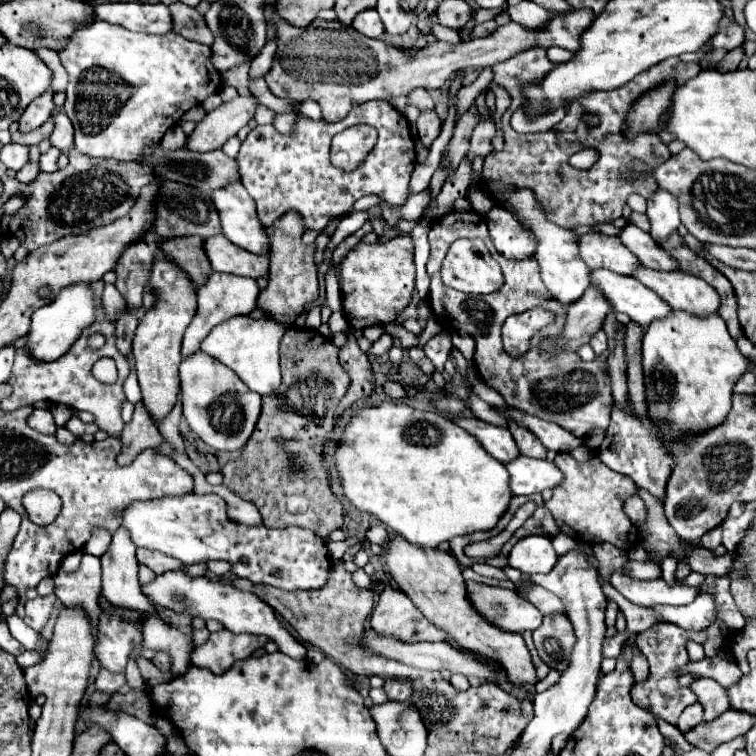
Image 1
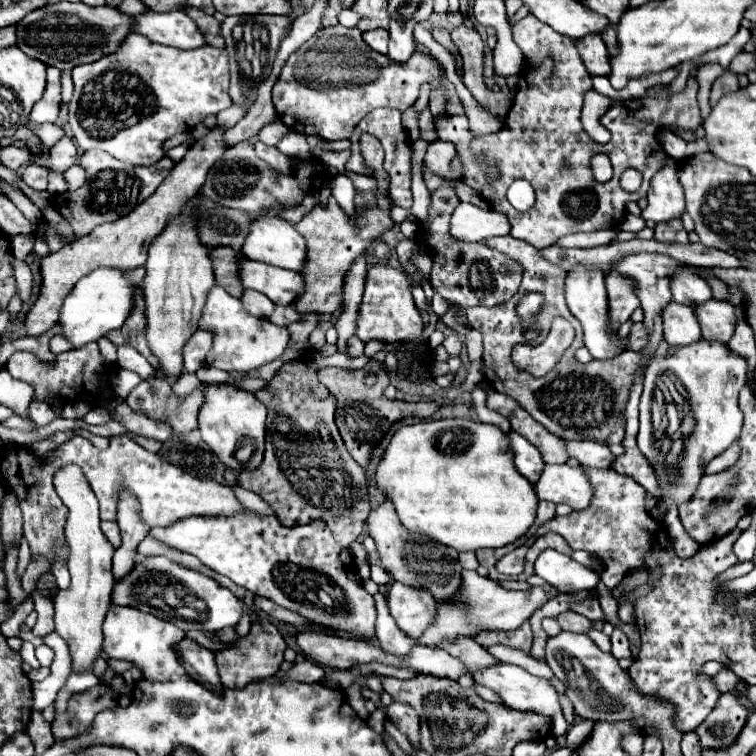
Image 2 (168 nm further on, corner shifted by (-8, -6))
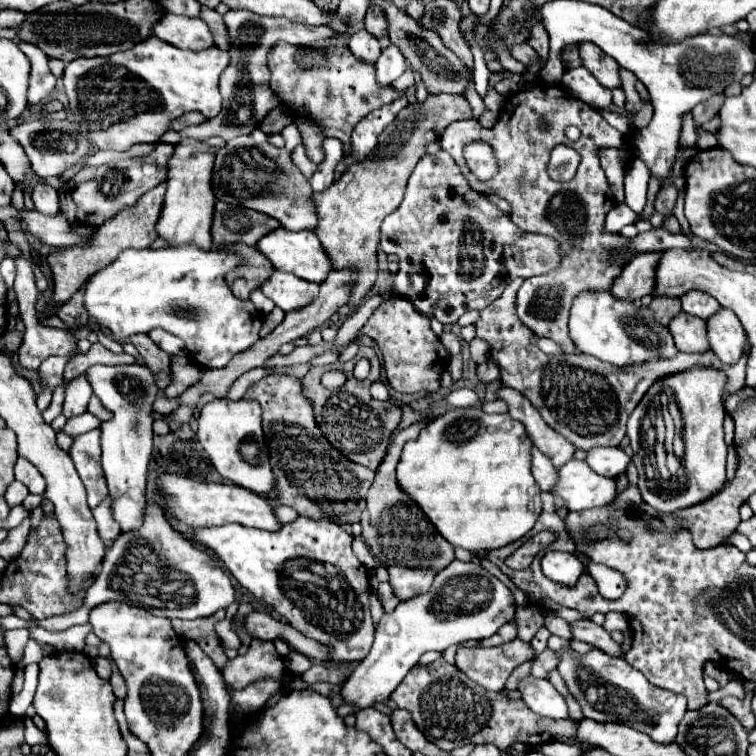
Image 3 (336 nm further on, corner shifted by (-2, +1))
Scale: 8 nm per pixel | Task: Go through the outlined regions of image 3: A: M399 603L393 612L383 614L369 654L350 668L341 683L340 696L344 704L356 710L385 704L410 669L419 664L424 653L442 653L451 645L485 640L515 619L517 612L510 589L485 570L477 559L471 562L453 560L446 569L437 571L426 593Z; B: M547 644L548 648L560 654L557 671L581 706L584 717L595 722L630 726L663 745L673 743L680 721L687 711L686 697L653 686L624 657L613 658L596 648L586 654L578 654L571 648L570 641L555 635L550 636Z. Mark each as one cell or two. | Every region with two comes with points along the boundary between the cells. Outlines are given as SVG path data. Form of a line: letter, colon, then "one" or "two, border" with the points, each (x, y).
A: one
B: one

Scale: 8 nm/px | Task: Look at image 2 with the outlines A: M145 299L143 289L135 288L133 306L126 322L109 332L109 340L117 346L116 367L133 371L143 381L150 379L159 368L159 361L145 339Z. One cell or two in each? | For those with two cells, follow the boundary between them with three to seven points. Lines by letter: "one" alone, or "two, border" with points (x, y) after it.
A: two, border (117, 346), (123, 343), (133, 346), (155, 370)

